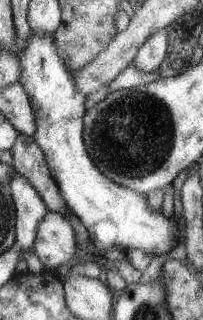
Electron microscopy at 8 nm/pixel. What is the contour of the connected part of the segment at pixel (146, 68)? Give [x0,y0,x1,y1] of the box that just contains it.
[134,28,170,74]

